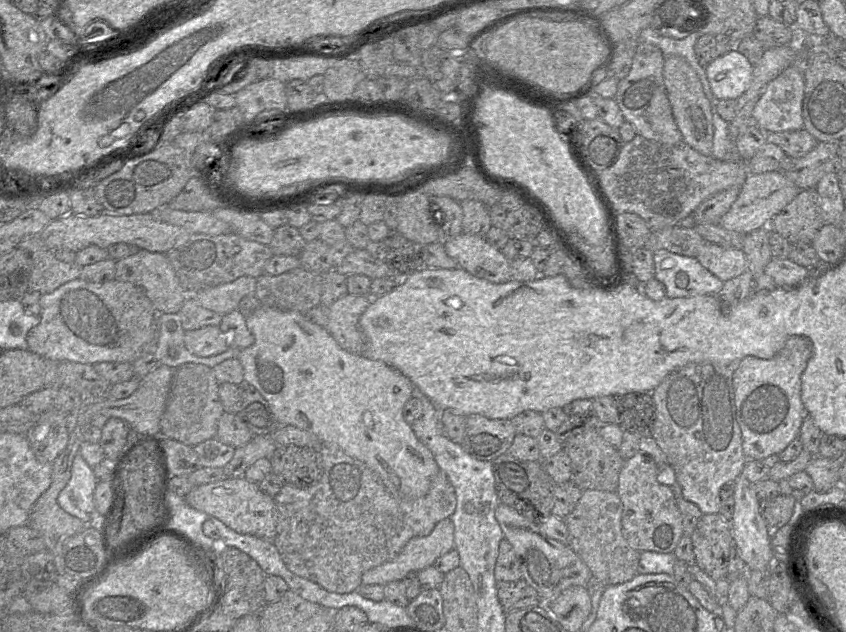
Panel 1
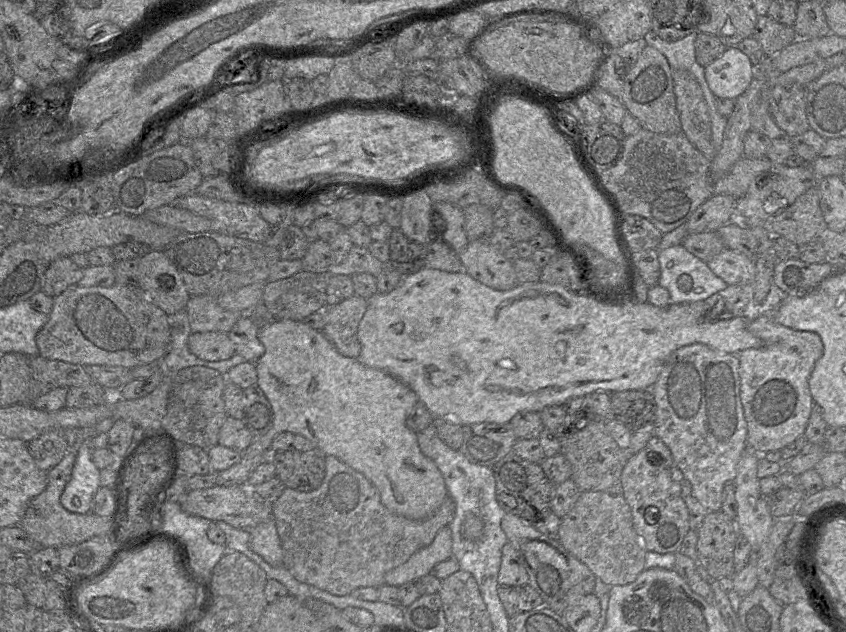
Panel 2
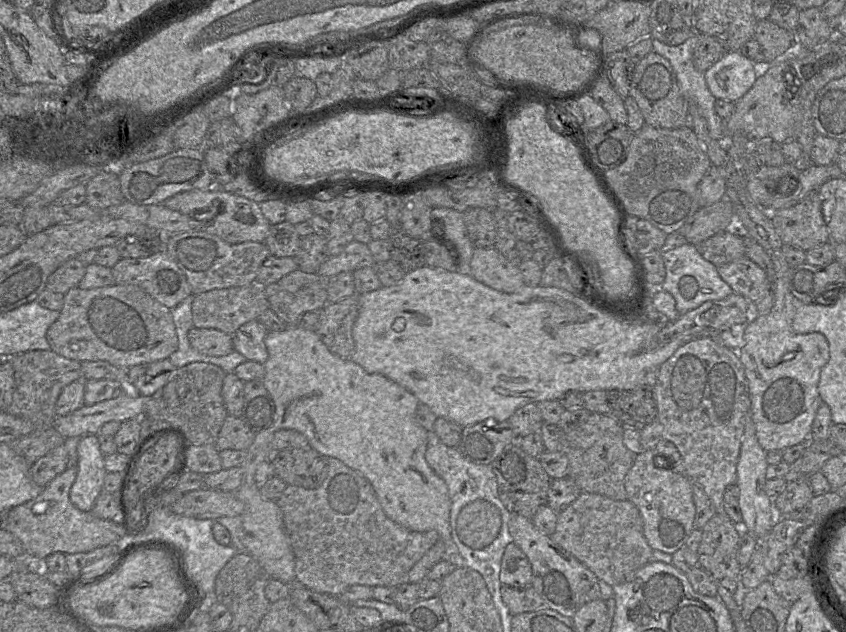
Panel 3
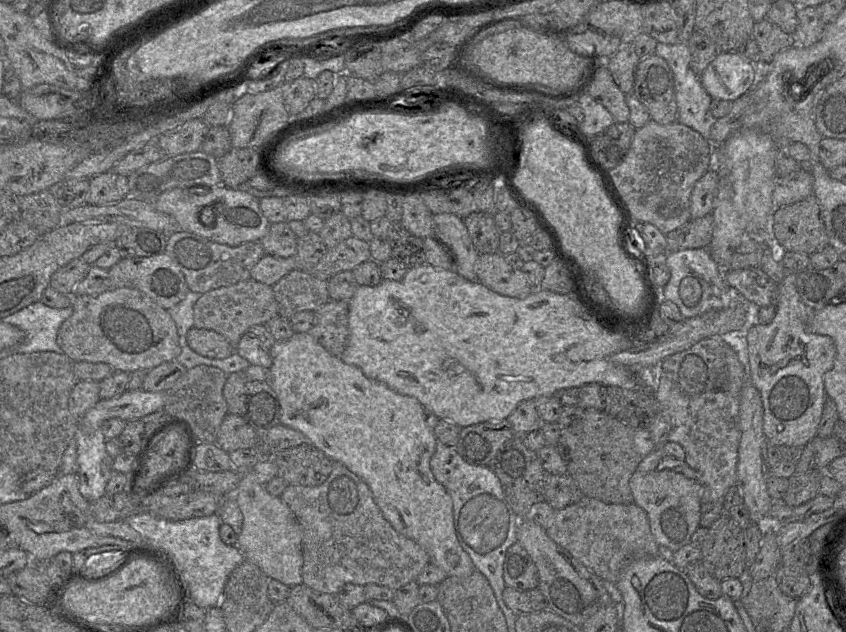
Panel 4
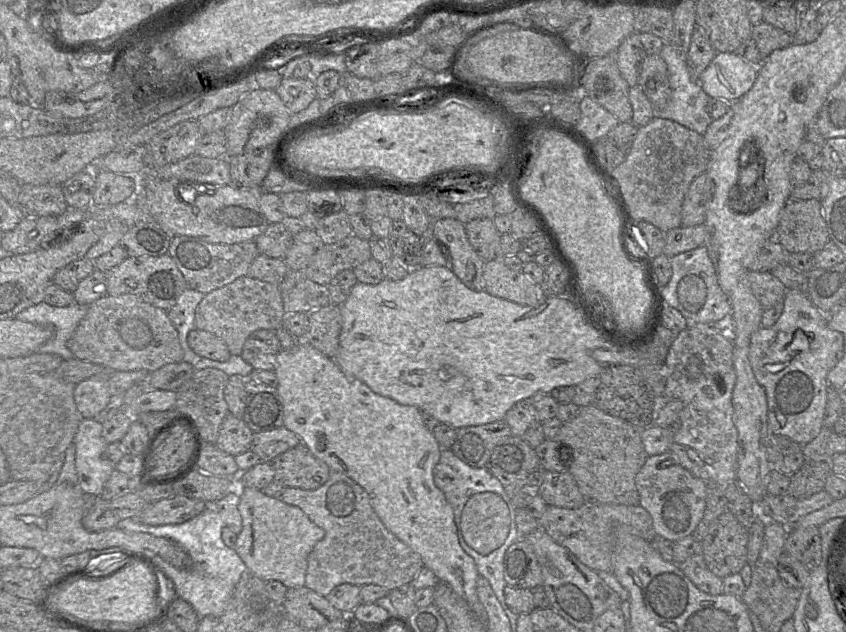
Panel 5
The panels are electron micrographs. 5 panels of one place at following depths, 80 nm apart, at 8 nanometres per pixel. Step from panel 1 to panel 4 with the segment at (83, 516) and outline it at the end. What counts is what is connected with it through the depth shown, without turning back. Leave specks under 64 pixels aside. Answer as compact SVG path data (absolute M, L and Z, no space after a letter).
M100 429L76 435L79 491L89 502L105 495L106 485L113 473L114 458L107 453L105 441Z

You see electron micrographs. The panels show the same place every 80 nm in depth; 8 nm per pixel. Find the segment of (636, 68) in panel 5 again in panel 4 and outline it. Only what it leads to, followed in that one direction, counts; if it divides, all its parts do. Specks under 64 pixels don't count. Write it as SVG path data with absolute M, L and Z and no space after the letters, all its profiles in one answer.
M633 43L622 46L605 60L615 83L624 94L633 92L634 76L639 60Z

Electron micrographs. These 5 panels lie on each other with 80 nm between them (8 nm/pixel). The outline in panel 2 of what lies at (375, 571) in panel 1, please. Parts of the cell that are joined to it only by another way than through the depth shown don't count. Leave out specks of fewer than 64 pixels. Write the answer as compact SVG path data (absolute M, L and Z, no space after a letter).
M445 526L438 531L431 544L419 549L405 563L387 572L384 577L385 584L399 587L405 583L417 581L430 574L435 565L452 556L452 532L449 526Z

